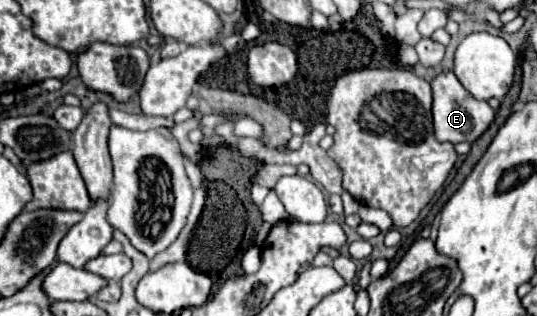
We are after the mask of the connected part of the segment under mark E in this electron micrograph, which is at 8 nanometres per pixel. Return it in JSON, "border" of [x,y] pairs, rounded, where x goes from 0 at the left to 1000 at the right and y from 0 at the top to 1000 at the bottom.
{"border":[[[825,228],[806,247],[803,259],[806,278],[806,399],[810,399],[810,437],[818,449],[885,449],[918,386],[922,354],[907,323],[885,316],[851,253],[844,228]]]}

